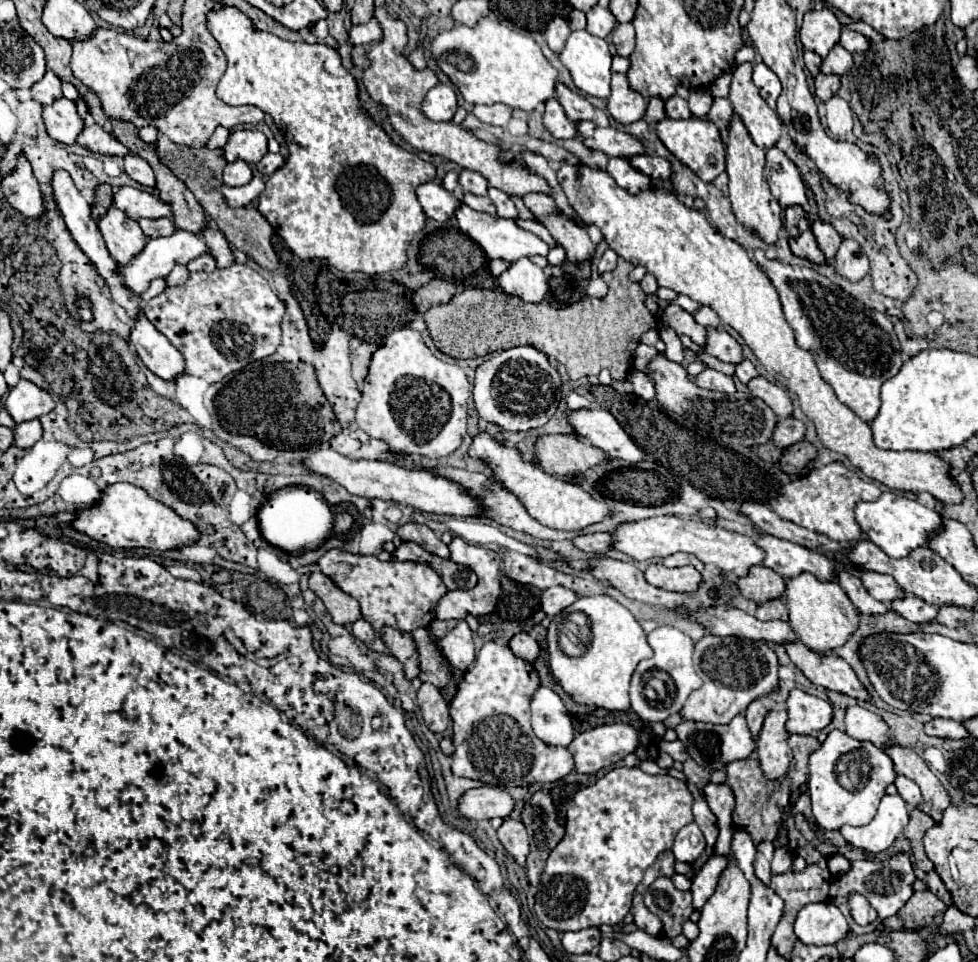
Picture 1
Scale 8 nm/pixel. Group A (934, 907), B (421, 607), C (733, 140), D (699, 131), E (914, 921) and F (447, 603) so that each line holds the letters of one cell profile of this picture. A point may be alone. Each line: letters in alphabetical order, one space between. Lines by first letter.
A E
B
C
D
F

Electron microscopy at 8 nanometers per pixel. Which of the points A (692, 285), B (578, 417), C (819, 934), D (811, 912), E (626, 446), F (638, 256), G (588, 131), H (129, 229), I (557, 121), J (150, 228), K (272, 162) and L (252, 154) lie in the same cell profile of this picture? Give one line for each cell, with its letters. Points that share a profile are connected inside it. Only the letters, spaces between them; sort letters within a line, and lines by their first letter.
A F
B E
C D
G
H
I
J
K
L

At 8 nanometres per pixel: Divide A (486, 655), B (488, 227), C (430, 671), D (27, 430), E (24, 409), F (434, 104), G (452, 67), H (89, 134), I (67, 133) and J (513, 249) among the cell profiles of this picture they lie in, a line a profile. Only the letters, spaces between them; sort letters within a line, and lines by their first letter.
A
B J
C
D
E
F
G
H
I

